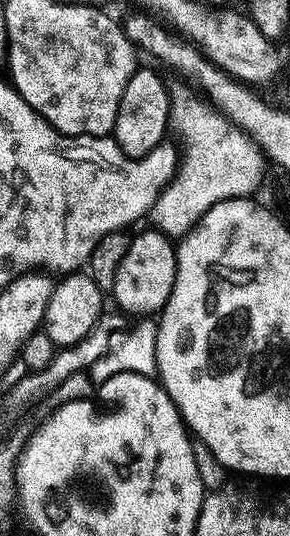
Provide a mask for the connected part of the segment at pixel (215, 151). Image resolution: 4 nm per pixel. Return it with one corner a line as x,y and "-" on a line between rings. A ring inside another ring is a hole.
175,95
172,100
172,124
176,129
178,127
178,132
183,136
185,144
188,146
187,152
184,152
184,157
181,159
180,165
173,180
167,184
165,191
162,192
159,196
157,203
154,204
151,209
150,216
154,218
153,227
159,232
163,232
164,235
171,238
181,238
183,236
189,235
191,231
195,228
196,225
204,218
204,214
208,210
212,210
212,206
216,206
216,202
224,202
225,200
235,200
241,196
250,198
258,192
260,188
260,183
258,183
262,178
262,164
264,165
264,153
253,140
250,139
246,133
240,131
239,128
235,127
234,124
231,124
221,112
215,110
209,103
206,103
197,100
194,96
178,96

